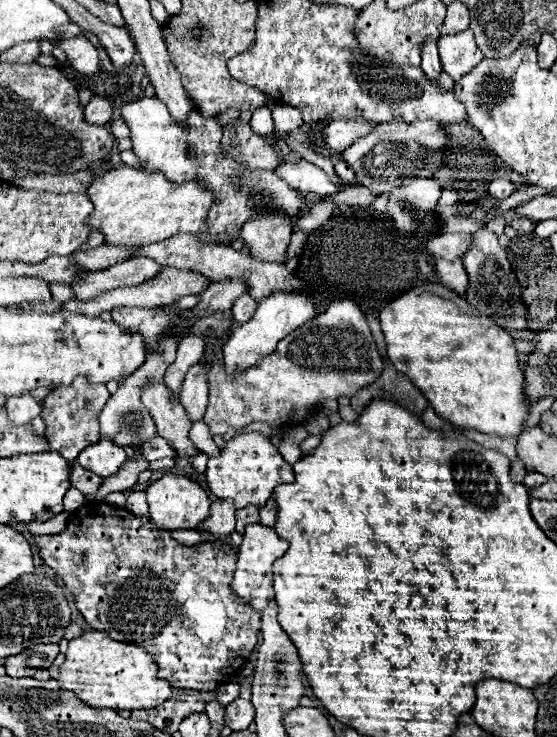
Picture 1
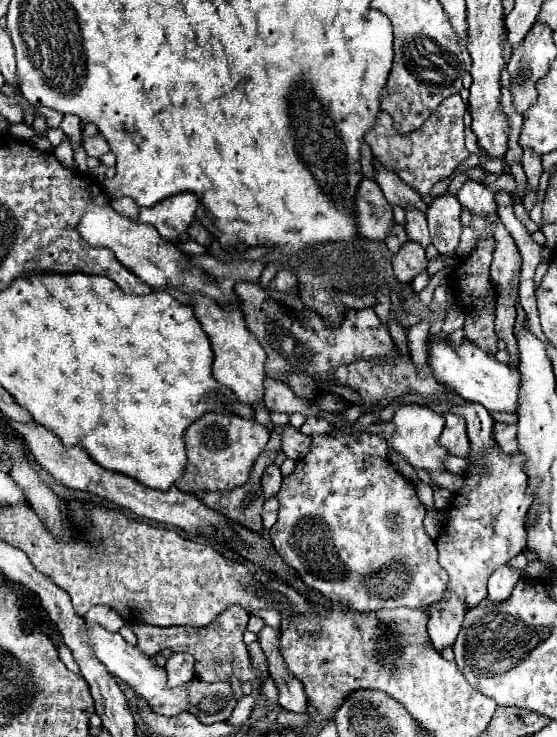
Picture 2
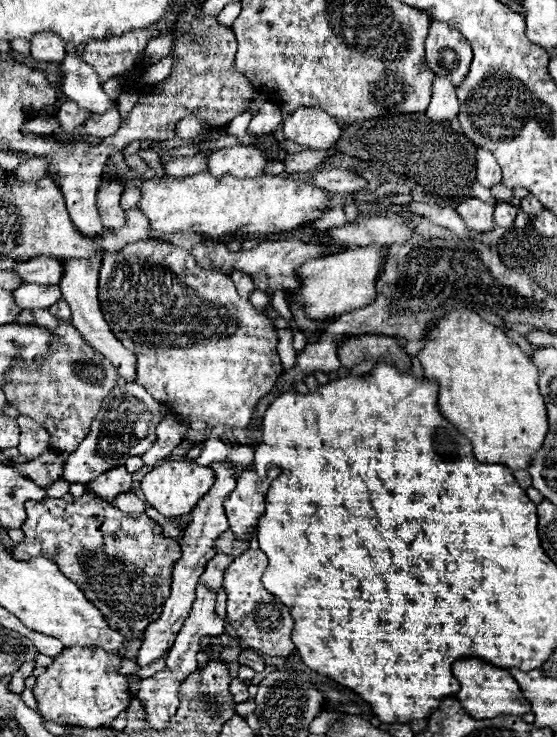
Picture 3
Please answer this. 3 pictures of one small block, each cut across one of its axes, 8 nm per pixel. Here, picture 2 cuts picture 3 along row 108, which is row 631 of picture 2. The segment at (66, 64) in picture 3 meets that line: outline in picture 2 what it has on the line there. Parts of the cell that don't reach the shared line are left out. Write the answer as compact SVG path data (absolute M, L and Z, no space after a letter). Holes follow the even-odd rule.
M86 626L86 636L94 648L94 654L102 660L102 664L106 666L106 670L114 676L118 676L120 680L124 680L126 684L130 684L134 688L136 694L140 694L142 698L146 698L146 702L150 704L150 708L156 714L162 716L176 716L180 712L186 712L190 708L190 700L188 700L188 684L178 686L178 688L168 688L166 686L166 670L162 666L158 666L154 662L154 658L144 656L144 652L138 646L130 646L120 634L112 634L100 626Z

